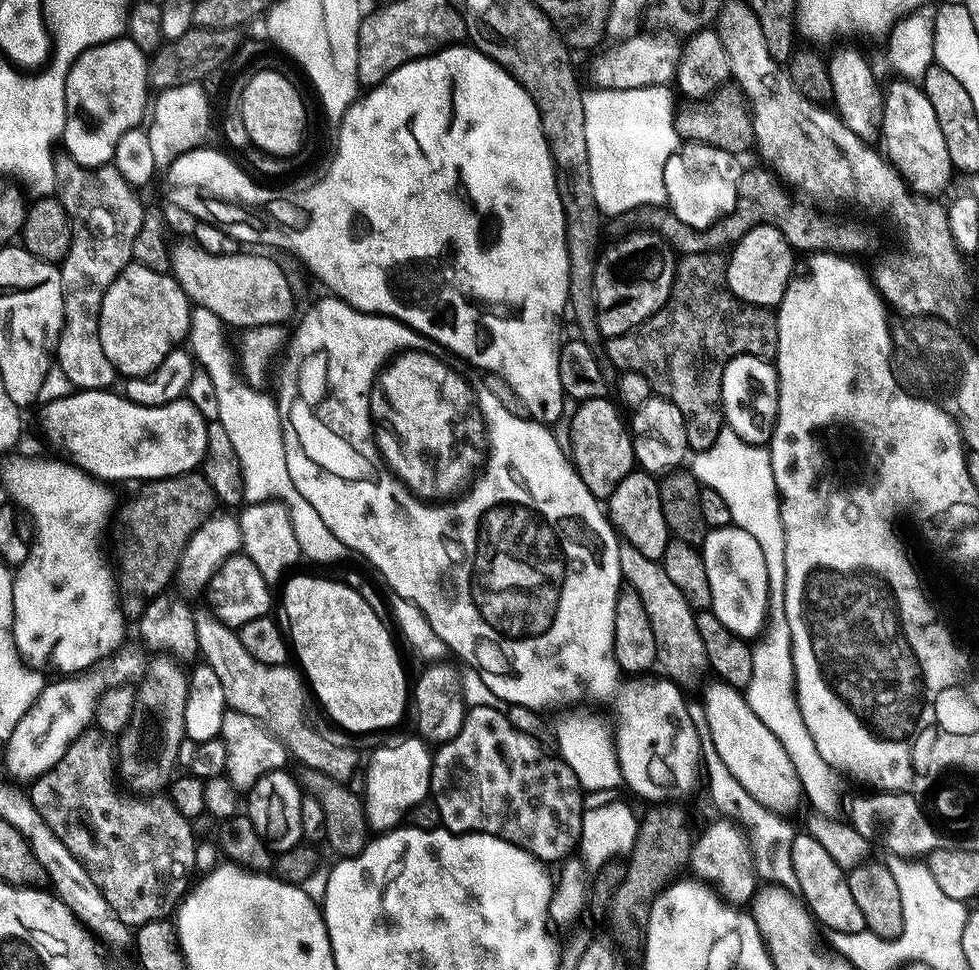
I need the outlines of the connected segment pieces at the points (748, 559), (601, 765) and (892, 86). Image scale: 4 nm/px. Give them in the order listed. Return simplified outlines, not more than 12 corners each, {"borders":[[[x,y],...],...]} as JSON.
{"borders":[[[709,528],[702,545],[712,611],[752,642],[768,619],[758,538]],[[568,710],[559,759],[585,793],[621,787],[613,725]],[[915,81],[884,88],[885,155],[920,195],[954,174]]]}

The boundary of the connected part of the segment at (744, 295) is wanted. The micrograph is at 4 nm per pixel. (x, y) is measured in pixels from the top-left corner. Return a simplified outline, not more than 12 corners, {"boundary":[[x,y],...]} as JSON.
{"boundary":[[758,226],[730,249],[724,283],[741,304],[775,309],[794,250]]}

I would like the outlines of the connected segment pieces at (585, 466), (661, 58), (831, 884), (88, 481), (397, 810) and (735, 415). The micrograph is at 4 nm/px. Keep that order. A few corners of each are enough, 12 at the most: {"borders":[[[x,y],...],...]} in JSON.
{"borders":[[[582,400],[568,424],[572,467],[604,502],[634,471],[621,409]],[[644,30],[613,43],[592,68],[595,87],[671,85],[682,44]],[[807,830],[793,838],[799,895],[829,933],[866,918],[846,869]],[[12,460],[36,540],[12,578],[33,670],[83,674],[124,640],[96,552],[113,489],[72,462]],[[423,739],[367,757],[362,799],[383,834],[429,799],[434,752]],[[763,356],[724,368],[720,405],[738,438],[767,445],[778,378]]]}

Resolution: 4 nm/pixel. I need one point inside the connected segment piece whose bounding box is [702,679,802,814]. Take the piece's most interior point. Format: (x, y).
(755, 758)

